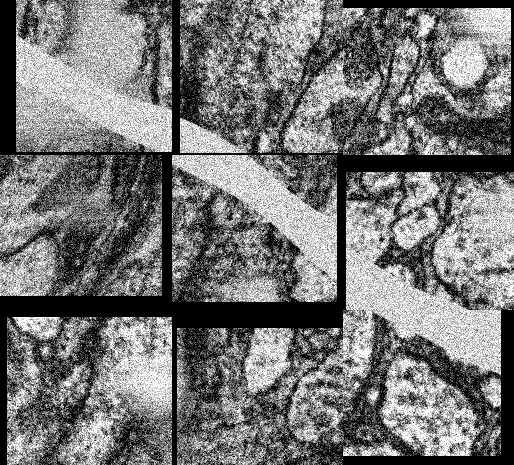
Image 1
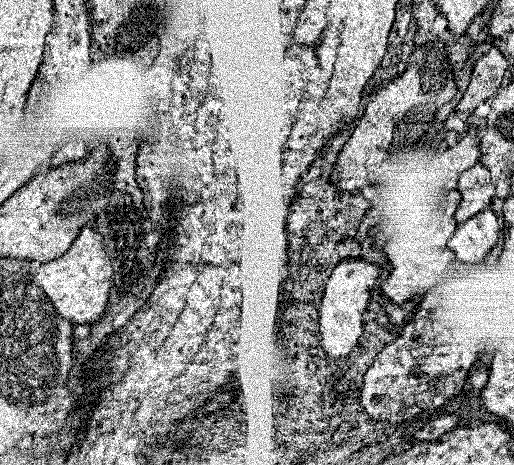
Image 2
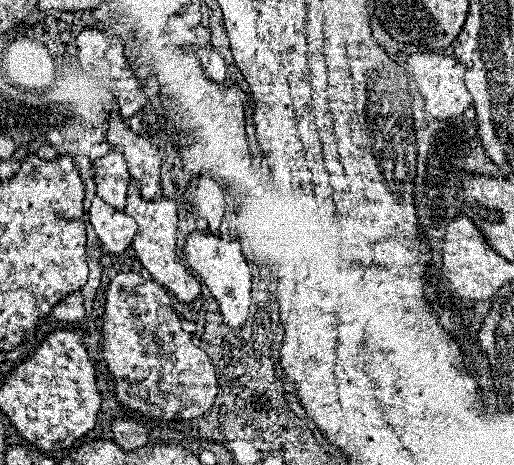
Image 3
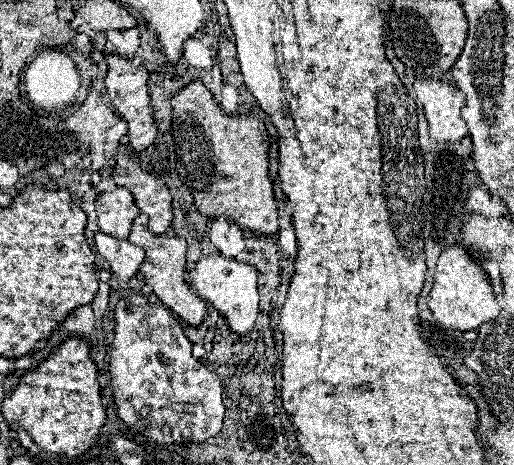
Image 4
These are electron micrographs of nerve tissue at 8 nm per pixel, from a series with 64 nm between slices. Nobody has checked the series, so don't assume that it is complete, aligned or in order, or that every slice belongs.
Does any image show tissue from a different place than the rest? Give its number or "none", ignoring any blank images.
none

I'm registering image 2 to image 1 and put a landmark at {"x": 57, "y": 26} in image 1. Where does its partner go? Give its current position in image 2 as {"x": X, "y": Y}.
{"x": 69, "y": 63}

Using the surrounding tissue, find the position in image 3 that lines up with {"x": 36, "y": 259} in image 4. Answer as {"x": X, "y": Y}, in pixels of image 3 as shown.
{"x": 30, "y": 241}

